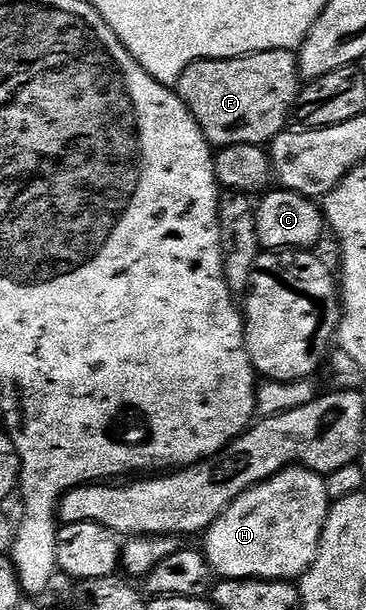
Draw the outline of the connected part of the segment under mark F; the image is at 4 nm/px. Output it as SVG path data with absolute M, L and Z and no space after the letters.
M266 50L246 54L244 58L207 58L185 68L179 77L177 93L197 120L201 132L212 147L222 148L233 144L263 146L282 134L291 118L291 110L301 89L299 59L294 50Z

